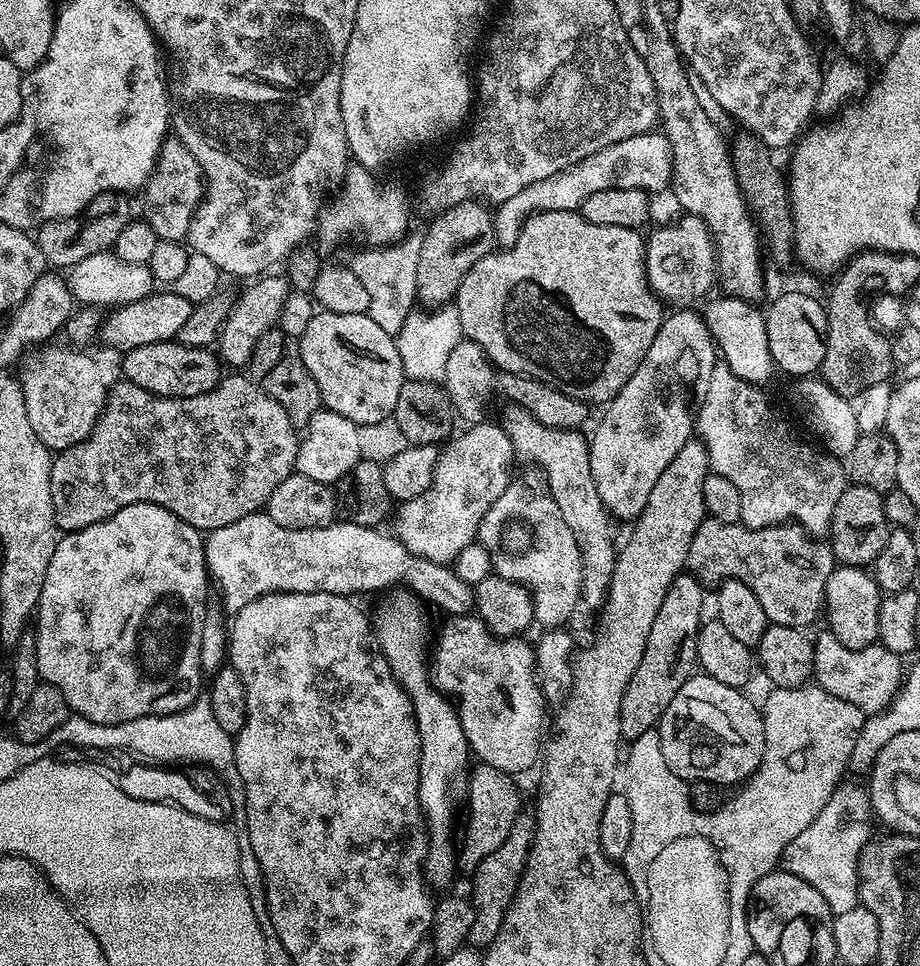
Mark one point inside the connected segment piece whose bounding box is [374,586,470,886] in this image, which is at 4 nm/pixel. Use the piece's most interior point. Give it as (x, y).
(400, 630)

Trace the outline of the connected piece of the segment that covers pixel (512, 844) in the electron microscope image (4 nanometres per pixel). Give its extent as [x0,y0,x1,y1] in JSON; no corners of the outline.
[468,814,534,946]

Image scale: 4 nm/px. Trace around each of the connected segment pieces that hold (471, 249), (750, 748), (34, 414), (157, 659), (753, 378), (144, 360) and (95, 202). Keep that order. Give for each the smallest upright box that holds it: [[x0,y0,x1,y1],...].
[[417,200,497,306],[658,674,764,786],[22,348,109,453],[34,504,210,724],[702,294,774,386],[123,340,222,396],[34,192,134,270]]

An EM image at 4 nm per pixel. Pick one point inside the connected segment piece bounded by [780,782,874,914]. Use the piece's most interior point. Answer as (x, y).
(826, 854)

